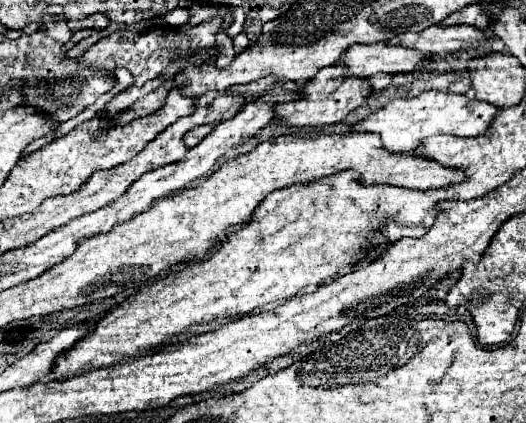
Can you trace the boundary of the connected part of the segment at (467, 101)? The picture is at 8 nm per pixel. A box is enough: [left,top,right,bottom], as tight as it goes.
[352,90,498,152]

